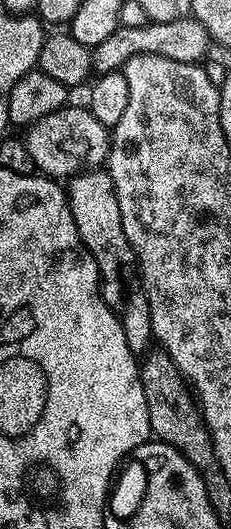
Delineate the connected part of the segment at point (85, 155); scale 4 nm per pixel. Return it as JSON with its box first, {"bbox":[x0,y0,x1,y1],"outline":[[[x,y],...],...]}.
{"bbox":[24,105,111,181],"outline":[[[67,105],[48,117],[30,124],[24,131],[24,142],[28,153],[32,153],[35,168],[47,177],[66,181],[80,171],[98,169],[106,162],[110,153],[111,132],[85,106]]]}

